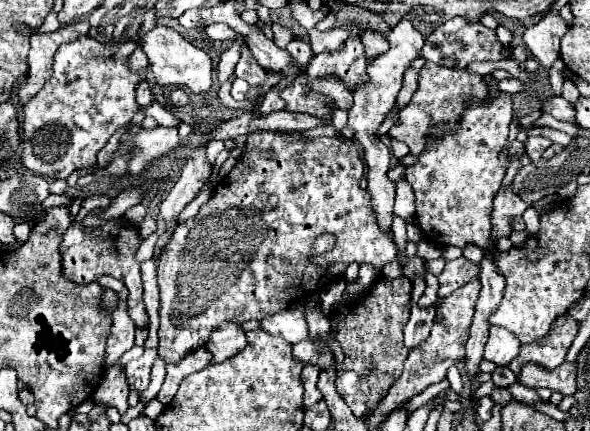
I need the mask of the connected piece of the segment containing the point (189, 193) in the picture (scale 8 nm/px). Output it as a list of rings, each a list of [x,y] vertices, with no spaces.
[[[199,147],[189,155],[183,165],[179,181],[173,185],[169,195],[159,205],[159,217],[167,221],[167,231],[175,227],[175,217],[183,211],[183,207],[197,197],[205,179],[211,175],[211,165],[205,155],[205,147]]]

